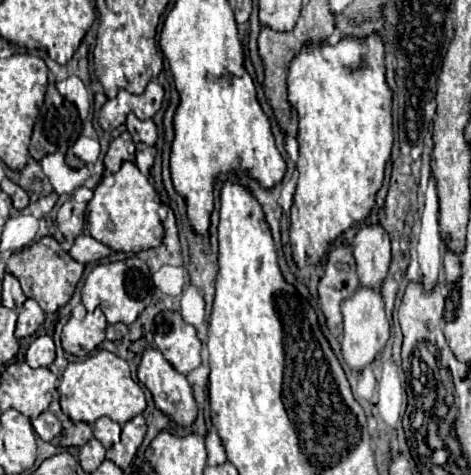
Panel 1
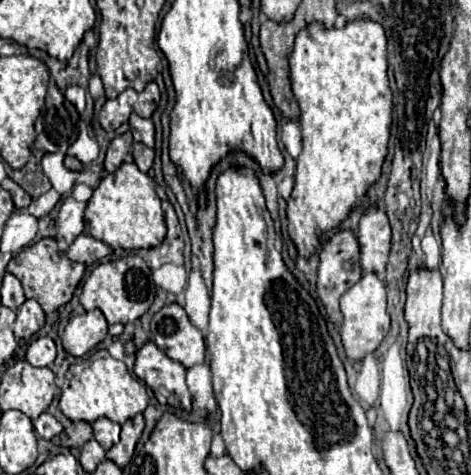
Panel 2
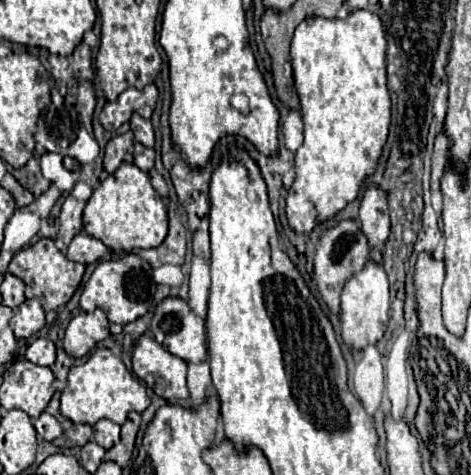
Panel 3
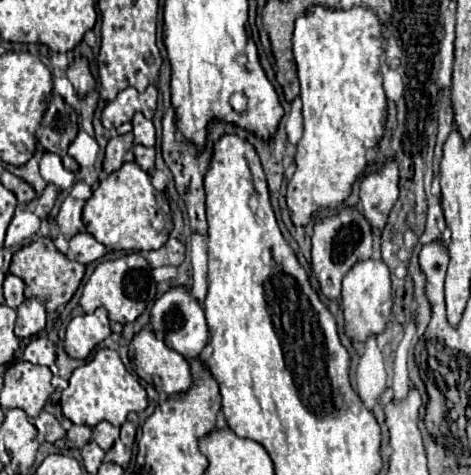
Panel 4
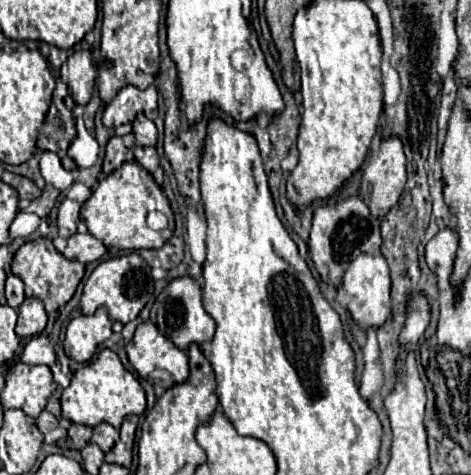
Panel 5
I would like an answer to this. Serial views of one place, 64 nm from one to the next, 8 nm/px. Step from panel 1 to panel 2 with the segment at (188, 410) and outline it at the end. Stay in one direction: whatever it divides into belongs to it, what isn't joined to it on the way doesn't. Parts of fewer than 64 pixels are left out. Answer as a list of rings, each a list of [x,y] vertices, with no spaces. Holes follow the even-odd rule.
[[[154,342],[138,350],[134,374],[146,382],[162,406],[180,408],[186,414],[192,412],[192,396],[186,386],[184,366],[170,360]]]

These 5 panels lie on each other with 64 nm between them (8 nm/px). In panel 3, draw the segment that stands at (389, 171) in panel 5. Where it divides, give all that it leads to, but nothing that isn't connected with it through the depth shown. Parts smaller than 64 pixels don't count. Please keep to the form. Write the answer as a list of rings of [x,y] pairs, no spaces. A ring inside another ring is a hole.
[[[368,188],[360,206],[360,228],[368,240],[370,254],[384,256],[386,240],[390,234],[390,216],[386,194],[378,188]]]

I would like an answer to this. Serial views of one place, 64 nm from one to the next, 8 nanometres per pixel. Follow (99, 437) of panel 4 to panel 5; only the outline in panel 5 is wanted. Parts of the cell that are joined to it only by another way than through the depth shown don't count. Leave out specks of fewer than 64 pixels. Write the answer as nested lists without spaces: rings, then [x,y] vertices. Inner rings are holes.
[[[102,422],[102,424],[98,424],[98,426],[94,428],[92,442],[96,442],[104,452],[108,452],[108,450],[114,446],[116,440],[118,440],[118,430],[116,430],[114,426]]]

